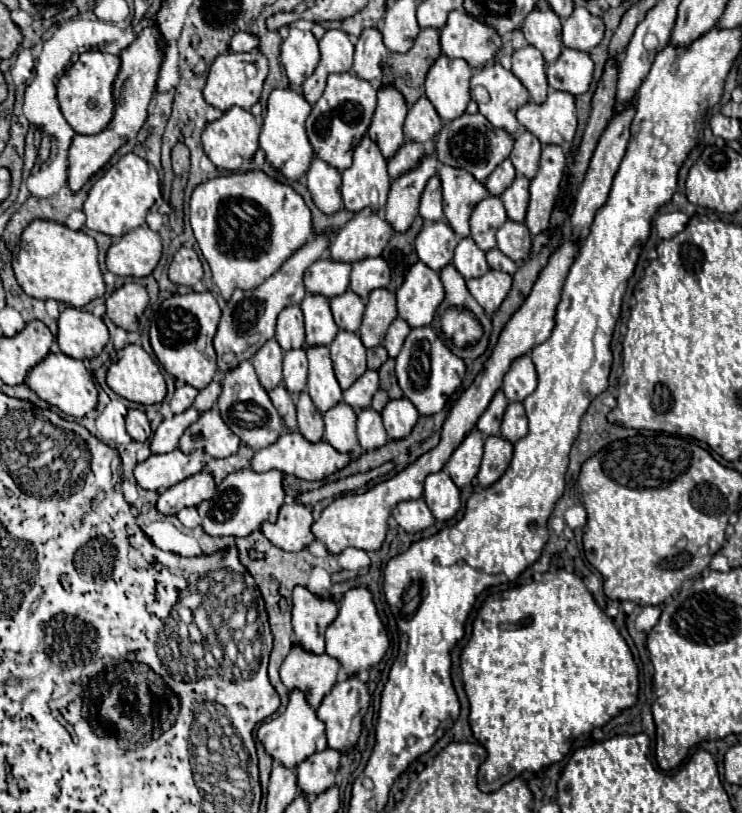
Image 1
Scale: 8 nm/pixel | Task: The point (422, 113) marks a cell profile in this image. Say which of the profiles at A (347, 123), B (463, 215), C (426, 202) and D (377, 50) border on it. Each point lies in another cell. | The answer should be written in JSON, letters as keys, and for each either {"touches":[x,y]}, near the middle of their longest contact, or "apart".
{"A":"apart","B":"apart","C":"apart","D":"apart"}

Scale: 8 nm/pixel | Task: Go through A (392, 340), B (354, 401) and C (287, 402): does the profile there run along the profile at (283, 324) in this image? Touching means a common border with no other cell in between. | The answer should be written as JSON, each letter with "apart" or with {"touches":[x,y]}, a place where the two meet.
{"A":"apart","B":"apart","C":"apart"}

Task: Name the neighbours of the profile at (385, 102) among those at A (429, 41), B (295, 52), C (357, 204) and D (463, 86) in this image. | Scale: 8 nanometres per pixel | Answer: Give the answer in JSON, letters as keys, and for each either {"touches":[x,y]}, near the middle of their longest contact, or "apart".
{"A":{"touches":[396,91]},"B":"apart","C":{"touches":[377,146]},"D":"apart"}

